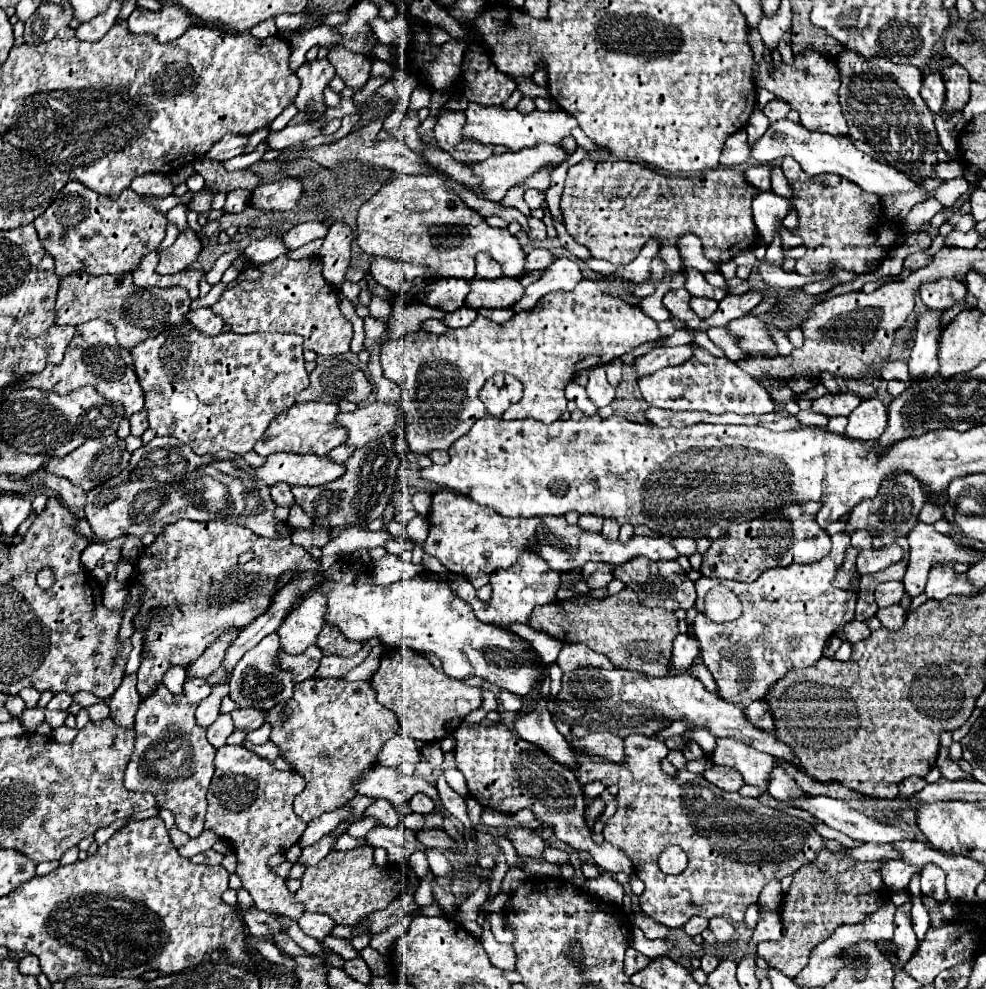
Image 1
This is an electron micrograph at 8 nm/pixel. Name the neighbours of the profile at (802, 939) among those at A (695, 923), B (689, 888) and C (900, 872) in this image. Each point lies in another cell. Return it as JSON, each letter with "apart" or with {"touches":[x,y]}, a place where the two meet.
{"A":"apart","B":{"touches":[811,863]},"C":{"touches":[881,878]}}

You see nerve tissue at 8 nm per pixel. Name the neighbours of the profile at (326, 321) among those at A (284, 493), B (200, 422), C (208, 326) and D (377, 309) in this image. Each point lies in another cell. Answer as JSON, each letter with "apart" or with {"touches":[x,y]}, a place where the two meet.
{"A":"apart","B":{"touches":[271,331]},"C":{"touches":[217,315]},"D":"apart"}

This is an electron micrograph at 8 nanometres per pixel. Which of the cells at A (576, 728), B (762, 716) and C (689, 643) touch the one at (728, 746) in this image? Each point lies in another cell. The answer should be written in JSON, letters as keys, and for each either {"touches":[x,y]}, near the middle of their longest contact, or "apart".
{"A":{"touches":[748,745]},"B":"apart","C":"apart"}

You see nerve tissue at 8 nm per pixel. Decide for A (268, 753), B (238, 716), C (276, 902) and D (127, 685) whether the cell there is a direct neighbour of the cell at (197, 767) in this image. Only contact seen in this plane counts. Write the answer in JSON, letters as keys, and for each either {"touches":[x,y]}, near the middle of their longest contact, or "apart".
{"A":"apart","B":"apart","C":{"touches":[208,789]},"D":{"touches":[135,714]}}

